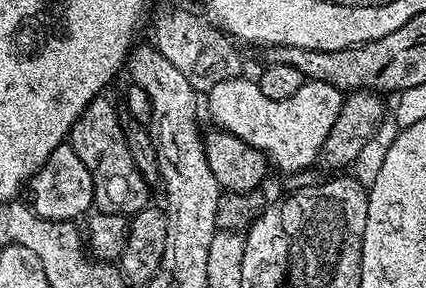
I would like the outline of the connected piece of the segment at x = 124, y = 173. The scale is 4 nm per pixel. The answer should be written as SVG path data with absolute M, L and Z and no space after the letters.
M104 96L94 99L80 113L80 119L72 126L70 144L74 152L78 152L78 160L86 164L86 172L90 172L93 207L102 214L131 216L149 205L150 186L138 172L130 156L130 148L126 148L126 136L120 127L118 110L106 99Z

